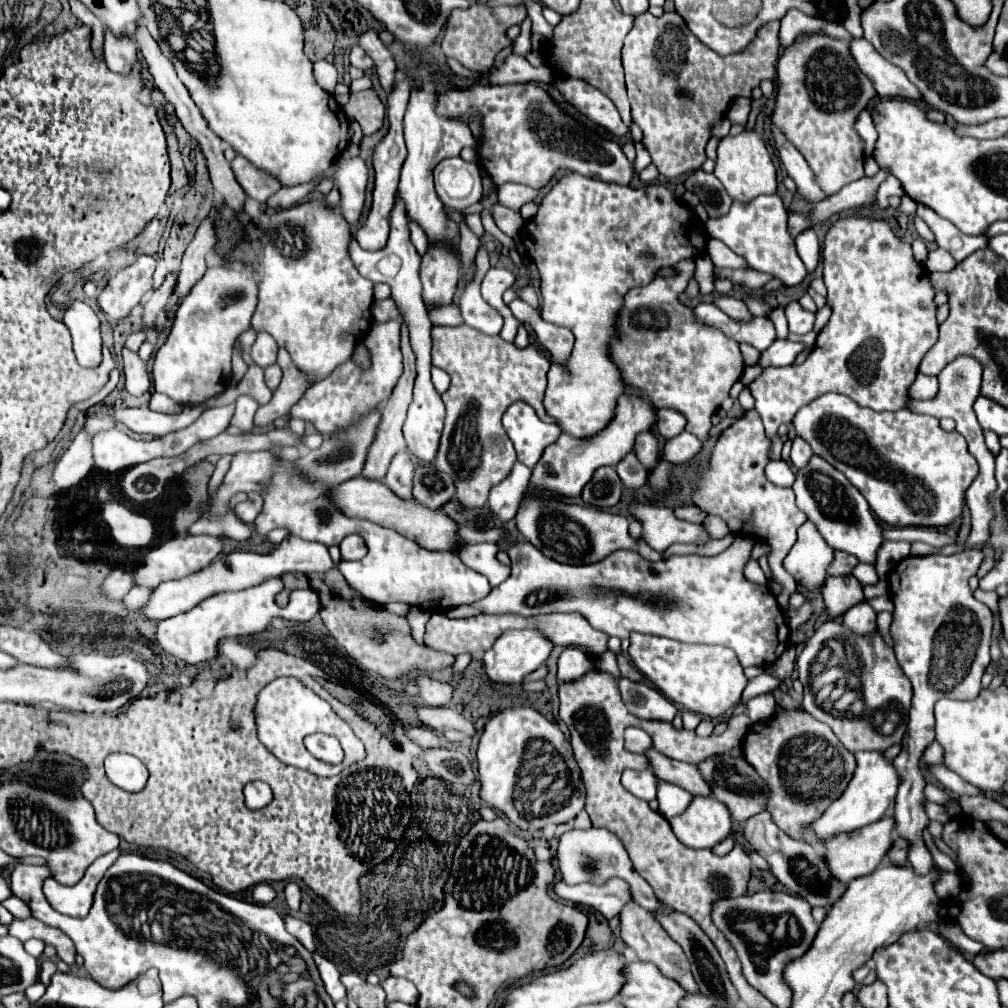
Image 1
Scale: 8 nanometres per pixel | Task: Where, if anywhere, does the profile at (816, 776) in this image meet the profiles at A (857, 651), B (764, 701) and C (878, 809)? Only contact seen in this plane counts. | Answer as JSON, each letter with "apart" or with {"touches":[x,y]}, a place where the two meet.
{"A":{"touches":[830,728]},"B":{"touches":[763,721]},"C":{"touches":[830,803]}}

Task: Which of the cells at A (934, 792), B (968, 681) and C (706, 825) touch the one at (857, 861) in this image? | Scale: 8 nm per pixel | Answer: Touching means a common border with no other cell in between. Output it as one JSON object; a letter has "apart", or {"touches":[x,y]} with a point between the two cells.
{"A":"apart","B":{"touches":[894,822]},"C":"apart"}

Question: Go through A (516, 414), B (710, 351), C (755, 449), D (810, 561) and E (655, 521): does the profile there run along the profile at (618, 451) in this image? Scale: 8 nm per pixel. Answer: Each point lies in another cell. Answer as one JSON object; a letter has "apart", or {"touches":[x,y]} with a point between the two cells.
{"A":{"touches":[544,450]},"B":{"touches":[647,399]},"C":"apart","D":"apart","E":"apart"}

